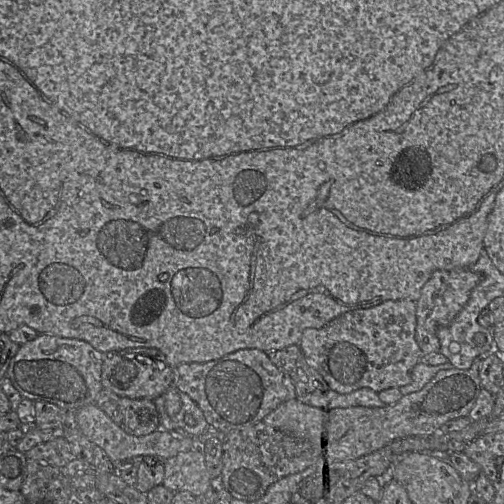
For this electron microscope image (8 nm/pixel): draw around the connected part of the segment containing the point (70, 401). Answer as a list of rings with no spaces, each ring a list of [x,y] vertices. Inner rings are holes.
[[[40,334],[35,340],[21,345],[12,359],[6,377],[23,398],[57,405],[70,413],[95,404],[102,390],[102,365],[106,354],[88,342]]]

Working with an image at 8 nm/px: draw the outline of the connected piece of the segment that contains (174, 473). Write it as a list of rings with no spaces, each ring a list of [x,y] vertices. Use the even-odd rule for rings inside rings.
[[[200,447],[180,452],[162,463],[164,465],[162,484],[173,492],[188,491],[199,497],[215,484],[207,471]]]

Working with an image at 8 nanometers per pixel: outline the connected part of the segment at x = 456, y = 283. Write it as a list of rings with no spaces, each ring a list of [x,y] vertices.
[[[468,268],[435,271],[421,290],[416,302],[416,341],[423,358],[440,352],[440,341],[437,331],[450,324],[467,304],[472,290],[479,284],[481,276]]]

